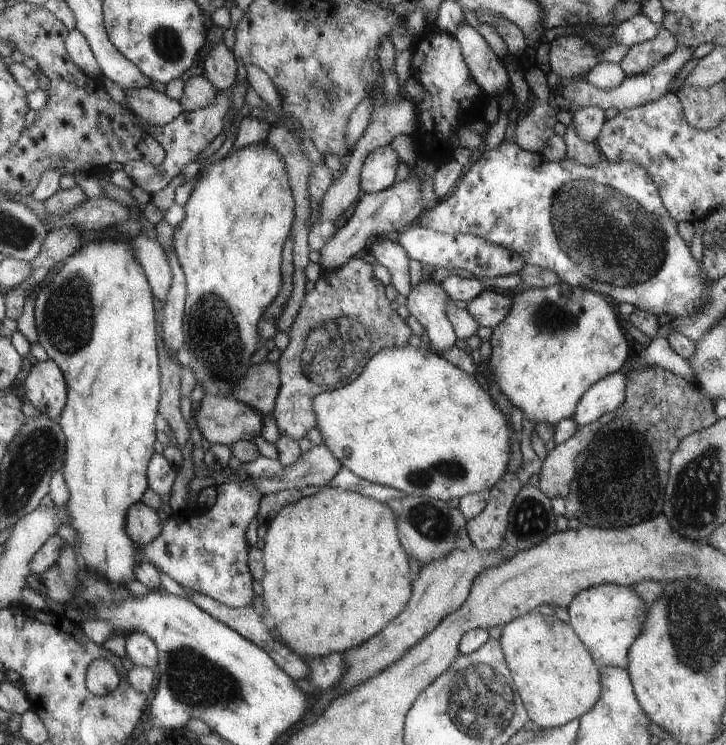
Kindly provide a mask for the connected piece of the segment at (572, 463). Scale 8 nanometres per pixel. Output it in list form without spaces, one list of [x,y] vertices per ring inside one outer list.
[[[595,420],[592,424],[578,424],[571,438],[559,445],[550,445],[539,473],[539,487],[548,498],[566,498],[571,492],[571,484],[576,478],[577,456],[592,442],[593,434],[601,430],[602,424]]]

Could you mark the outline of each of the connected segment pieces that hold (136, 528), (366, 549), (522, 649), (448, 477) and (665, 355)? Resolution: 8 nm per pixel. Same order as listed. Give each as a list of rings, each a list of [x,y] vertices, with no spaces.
[[[138,502],[129,510],[129,517],[126,518],[126,532],[137,545],[148,545],[164,532],[162,521],[152,507]]]
[[[328,485],[320,489],[314,495],[302,497],[298,502],[287,504],[282,510],[277,512],[274,520],[267,524],[267,533],[265,536],[265,545],[263,548],[263,561],[265,566],[265,575],[261,580],[264,591],[264,606],[270,611],[272,618],[276,622],[276,628],[280,632],[284,642],[288,644],[289,649],[296,654],[299,652],[301,657],[305,658],[324,656],[330,653],[343,653],[344,651],[356,648],[364,644],[376,633],[382,632],[386,625],[393,618],[398,617],[409,604],[412,582],[410,582],[410,568],[408,568],[408,556],[403,549],[402,543],[398,540],[397,520],[392,509],[383,502],[361,495],[358,492],[342,490],[340,487],[331,487]]]
[[[534,610],[507,622],[502,629],[499,641],[505,653],[509,671],[513,675],[513,681],[525,701],[525,706],[529,709],[530,720],[539,728],[564,726],[572,719],[579,719],[580,716],[586,714],[592,706],[597,704],[596,700],[600,700],[601,674],[598,674],[597,663],[593,661],[588,647],[581,641],[577,631],[570,628],[569,623],[562,622],[554,615],[544,615]]]
[[[406,346],[382,349],[361,376],[313,398],[317,428],[333,456],[356,476],[400,489],[408,495],[452,503],[468,493],[487,493],[507,471],[510,435],[515,431],[493,398],[469,375],[435,353],[431,347]]]
[[[664,337],[652,338],[646,350],[636,356],[634,363],[637,365],[656,365],[673,371],[679,377],[690,381],[692,385],[697,382],[693,364],[688,359],[682,358]]]

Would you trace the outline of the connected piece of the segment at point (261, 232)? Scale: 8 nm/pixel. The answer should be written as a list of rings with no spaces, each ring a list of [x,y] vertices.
[[[267,141],[252,143],[238,150],[233,150],[209,167],[202,165],[198,173],[198,178],[192,188],[188,202],[183,206],[185,208],[185,217],[182,222],[175,226],[173,236],[173,246],[176,251],[179,263],[185,274],[187,297],[185,300],[185,315],[183,331],[185,334],[185,348],[188,351],[188,366],[194,372],[197,384],[199,384],[205,394],[220,395],[221,397],[232,397],[235,386],[245,376],[250,366],[250,358],[256,352],[258,344],[258,322],[264,314],[264,310],[276,298],[282,286],[282,250],[286,239],[290,236],[290,226],[293,226],[294,220],[294,194],[290,192],[290,183],[286,174],[284,161],[278,153],[276,147],[270,145]]]

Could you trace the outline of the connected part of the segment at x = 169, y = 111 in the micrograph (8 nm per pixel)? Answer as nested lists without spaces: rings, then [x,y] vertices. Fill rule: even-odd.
[[[150,86],[124,90],[125,105],[134,115],[146,121],[150,126],[164,126],[183,111],[180,101]]]

